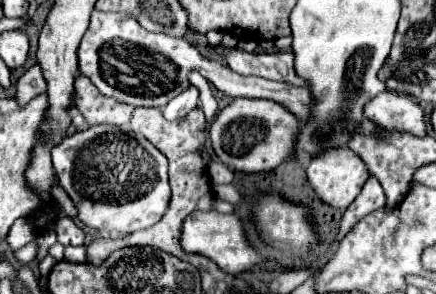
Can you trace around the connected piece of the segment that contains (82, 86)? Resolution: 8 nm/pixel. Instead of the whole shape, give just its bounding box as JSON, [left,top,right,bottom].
[74,75,134,127]

